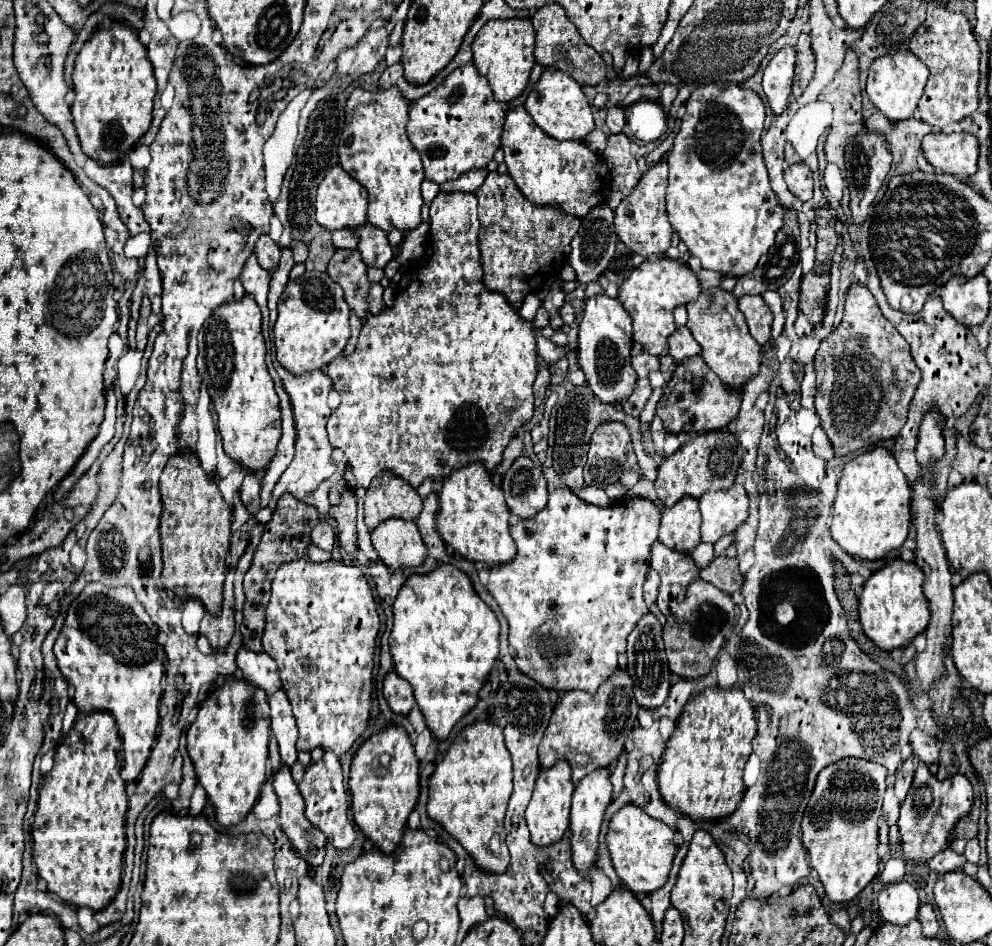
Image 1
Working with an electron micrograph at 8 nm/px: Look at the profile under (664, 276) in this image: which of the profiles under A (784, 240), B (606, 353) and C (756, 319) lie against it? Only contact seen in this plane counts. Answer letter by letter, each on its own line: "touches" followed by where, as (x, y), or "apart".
A: apart
B: touches (629, 315)
C: apart

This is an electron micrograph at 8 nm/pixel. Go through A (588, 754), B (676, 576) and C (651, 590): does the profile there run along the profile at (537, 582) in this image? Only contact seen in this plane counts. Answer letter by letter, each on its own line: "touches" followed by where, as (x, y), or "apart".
A: touches (597, 688)
B: touches (650, 554)
C: touches (642, 588)

